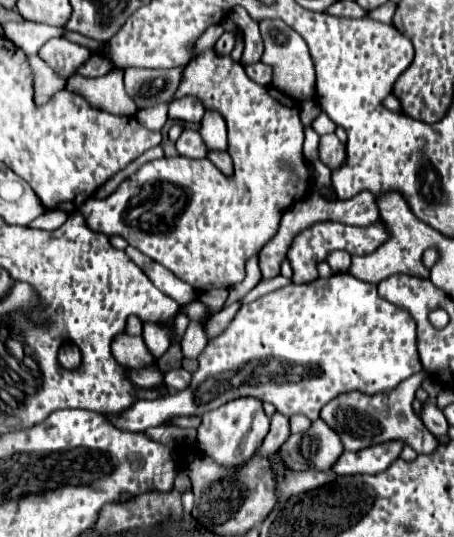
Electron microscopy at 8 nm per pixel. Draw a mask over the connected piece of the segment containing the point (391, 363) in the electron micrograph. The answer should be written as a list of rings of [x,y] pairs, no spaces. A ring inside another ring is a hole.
[[[334,273],[328,279],[314,279],[310,283],[290,283],[274,293],[268,293],[248,305],[242,305],[224,333],[210,339],[204,351],[198,355],[198,369],[192,373],[192,381],[184,391],[170,391],[158,399],[142,399],[132,407],[106,415],[120,431],[146,431],[168,423],[174,417],[204,415],[226,401],[240,397],[256,397],[262,403],[272,403],[278,413],[292,417],[296,413],[306,415],[310,421],[318,419],[320,409],[340,393],[362,391],[366,395],[384,393],[394,389],[400,381],[412,377],[422,369],[416,347],[416,321],[406,309],[400,309],[386,299],[380,299],[376,285],[360,281],[350,273]],[[274,359],[276,371],[284,377],[264,377],[264,365]],[[292,367],[304,367],[306,371],[290,371]]]

